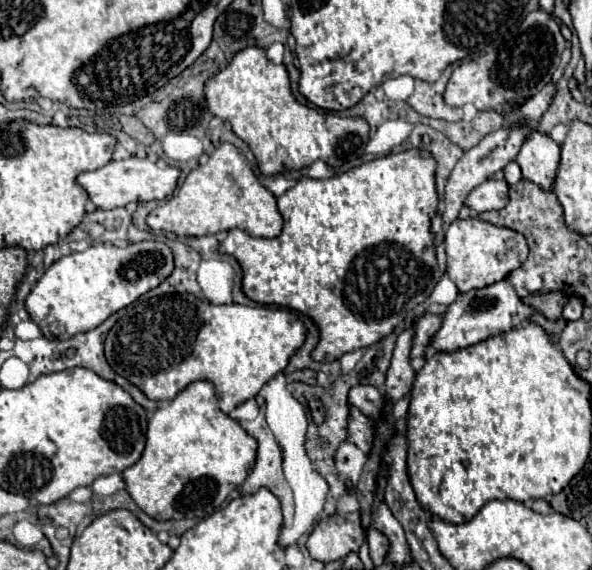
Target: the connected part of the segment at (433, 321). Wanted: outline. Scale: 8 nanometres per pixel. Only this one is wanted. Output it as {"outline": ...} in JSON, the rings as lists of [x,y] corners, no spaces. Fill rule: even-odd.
{"outline":[[[426,312],[426,314],[418,320],[412,356],[422,356],[422,354],[424,354],[424,350],[426,350],[426,346],[428,346],[428,340],[432,338],[434,330],[438,330],[440,322],[442,322],[442,318],[436,316],[436,314],[430,314],[430,312]]]}

